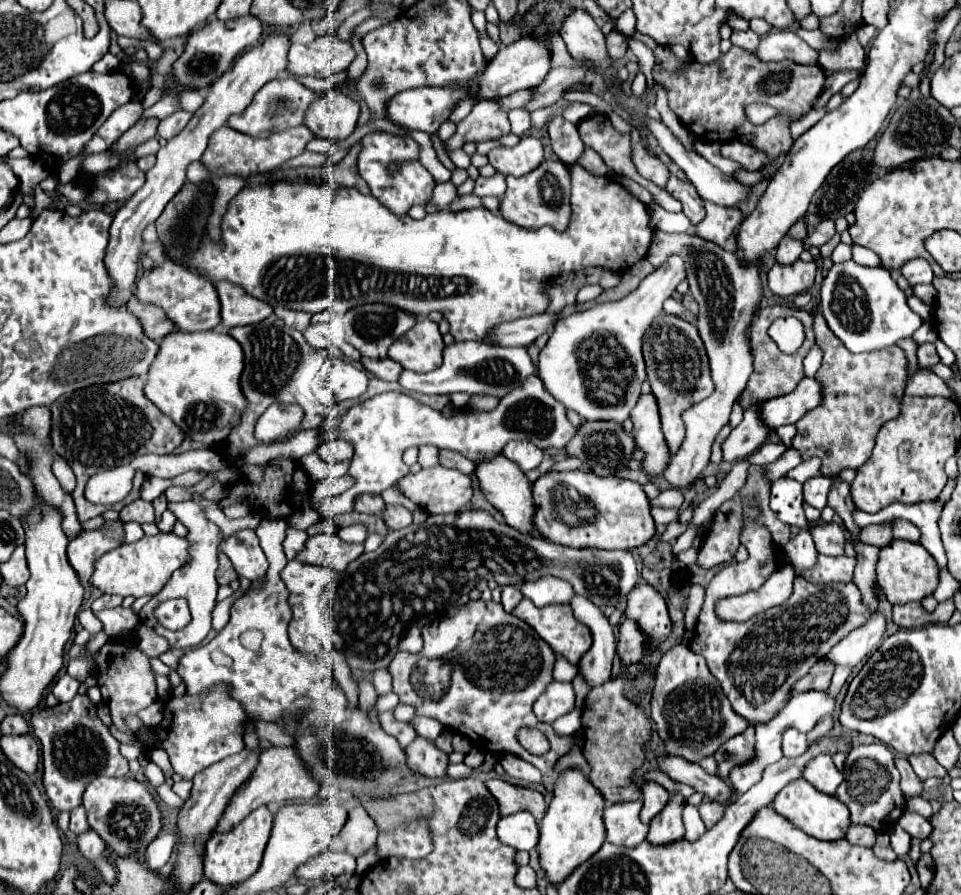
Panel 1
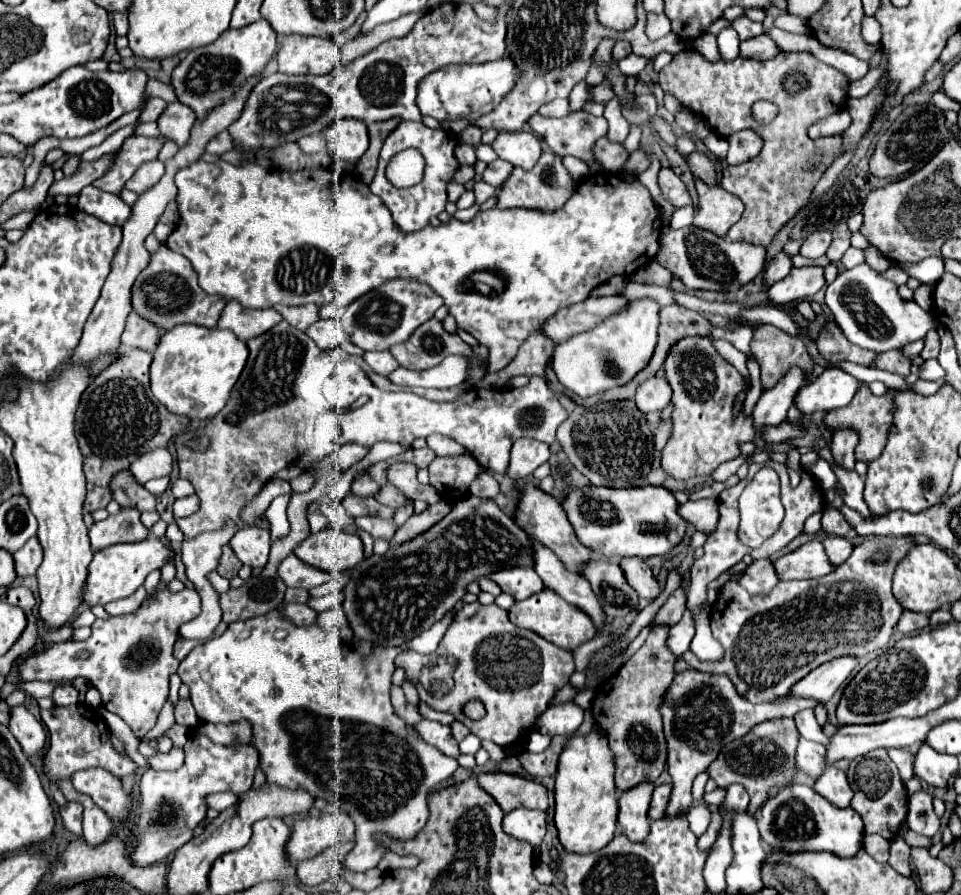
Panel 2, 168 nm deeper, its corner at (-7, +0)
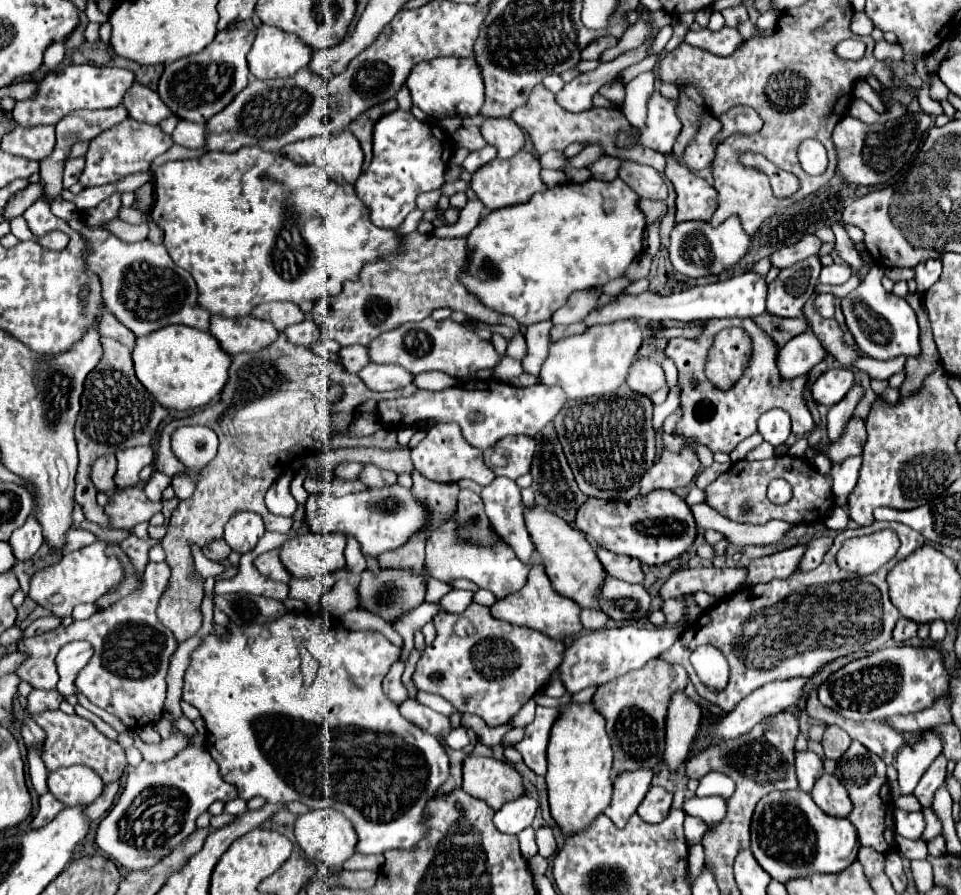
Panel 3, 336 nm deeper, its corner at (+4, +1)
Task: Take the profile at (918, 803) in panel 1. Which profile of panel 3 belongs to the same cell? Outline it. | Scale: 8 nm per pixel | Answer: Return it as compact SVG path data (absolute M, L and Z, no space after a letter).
M915 795L899 797L899 799L895 801L895 807L897 807L897 809L901 809L901 811L921 811L921 809L923 809L923 807L921 807L921 803L919 803L919 799L917 799Z

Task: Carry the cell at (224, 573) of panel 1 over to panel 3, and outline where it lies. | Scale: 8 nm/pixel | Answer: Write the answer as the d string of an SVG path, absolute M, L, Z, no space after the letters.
M215 541L213 545L209 545L209 549L205 549L203 555L213 563L221 563L221 561L225 561L229 557L229 553L231 553L231 549L229 549L229 545L225 541Z

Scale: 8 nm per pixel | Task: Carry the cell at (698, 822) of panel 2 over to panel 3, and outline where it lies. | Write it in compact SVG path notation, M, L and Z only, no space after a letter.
M685 815L685 838L687 839L688 846L691 846L703 835L705 835L705 831L707 831L707 825L701 821L701 819L697 819L697 817L689 817L689 815Z

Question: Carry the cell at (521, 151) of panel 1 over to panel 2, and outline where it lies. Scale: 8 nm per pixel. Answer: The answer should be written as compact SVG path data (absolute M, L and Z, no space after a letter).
M498 132L492 148L502 160L508 160L512 166L532 170L542 154L540 138L534 132Z

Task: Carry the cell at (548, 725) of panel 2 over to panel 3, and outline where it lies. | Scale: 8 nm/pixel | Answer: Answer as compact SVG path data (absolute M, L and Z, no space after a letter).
M537 707L535 721L525 727L525 737L517 745L513 745L521 755L525 765L537 775L545 775L547 771L547 743L553 723L559 719L559 709Z

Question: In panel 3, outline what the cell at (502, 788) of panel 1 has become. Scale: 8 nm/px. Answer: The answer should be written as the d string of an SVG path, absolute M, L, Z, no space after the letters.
M467 755L465 761L463 761L463 789L473 797L483 799L495 811L501 809L501 805L505 805L509 801L515 801L521 795L525 795L523 777L511 765L507 765L503 761L497 761L497 759L475 757L475 755Z

